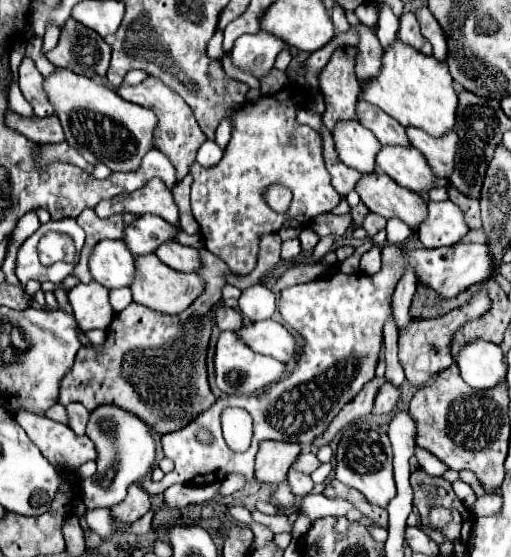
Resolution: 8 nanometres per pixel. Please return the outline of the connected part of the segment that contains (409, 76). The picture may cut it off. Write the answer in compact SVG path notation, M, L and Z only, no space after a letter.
M398 39L388 49L384 49L380 73L360 83L358 97L380 107L404 127L420 127L432 135L442 135L454 127L458 95L452 87L448 65Z

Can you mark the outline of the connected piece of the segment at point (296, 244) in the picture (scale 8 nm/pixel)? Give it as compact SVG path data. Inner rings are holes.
M288 239L282 243L282 259L284 261L292 261L300 255L300 241L298 239Z

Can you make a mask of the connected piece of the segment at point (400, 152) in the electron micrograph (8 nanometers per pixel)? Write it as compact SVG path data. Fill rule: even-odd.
M386 145L376 155L376 165L380 171L390 175L398 185L408 187L412 191L430 189L436 177L428 169L424 155L416 147L402 145Z

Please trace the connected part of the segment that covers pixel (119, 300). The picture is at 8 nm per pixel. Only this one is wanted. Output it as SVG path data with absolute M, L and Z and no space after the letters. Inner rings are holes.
M122 287L122 289L112 289L110 291L110 303L112 303L112 309L116 313L120 313L122 309L126 309L130 303L132 303L132 293L128 287Z

